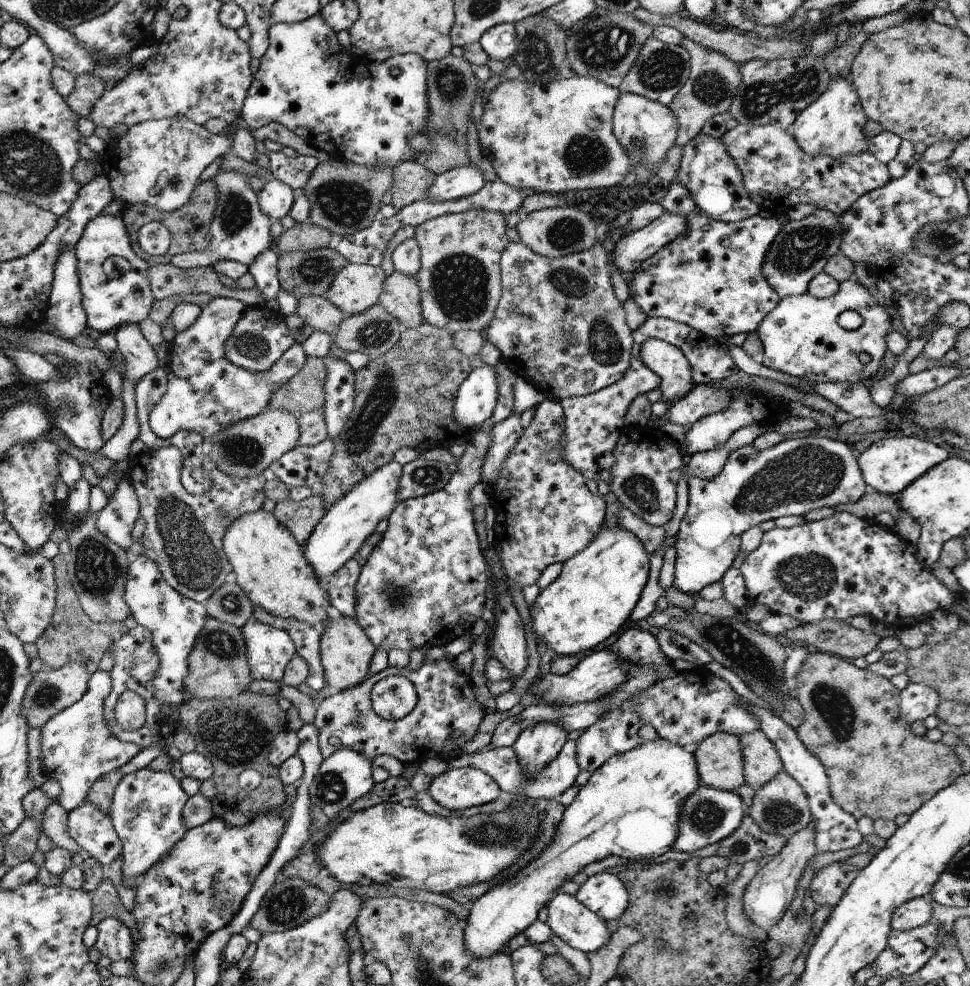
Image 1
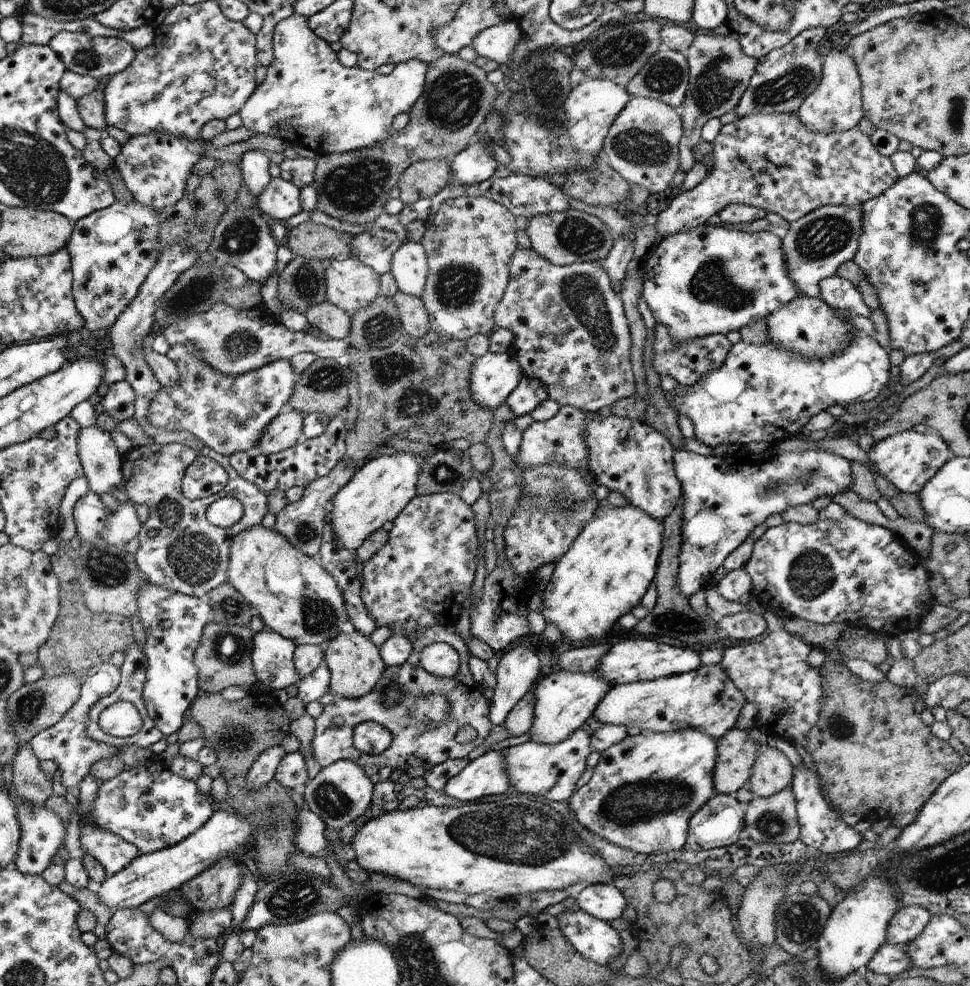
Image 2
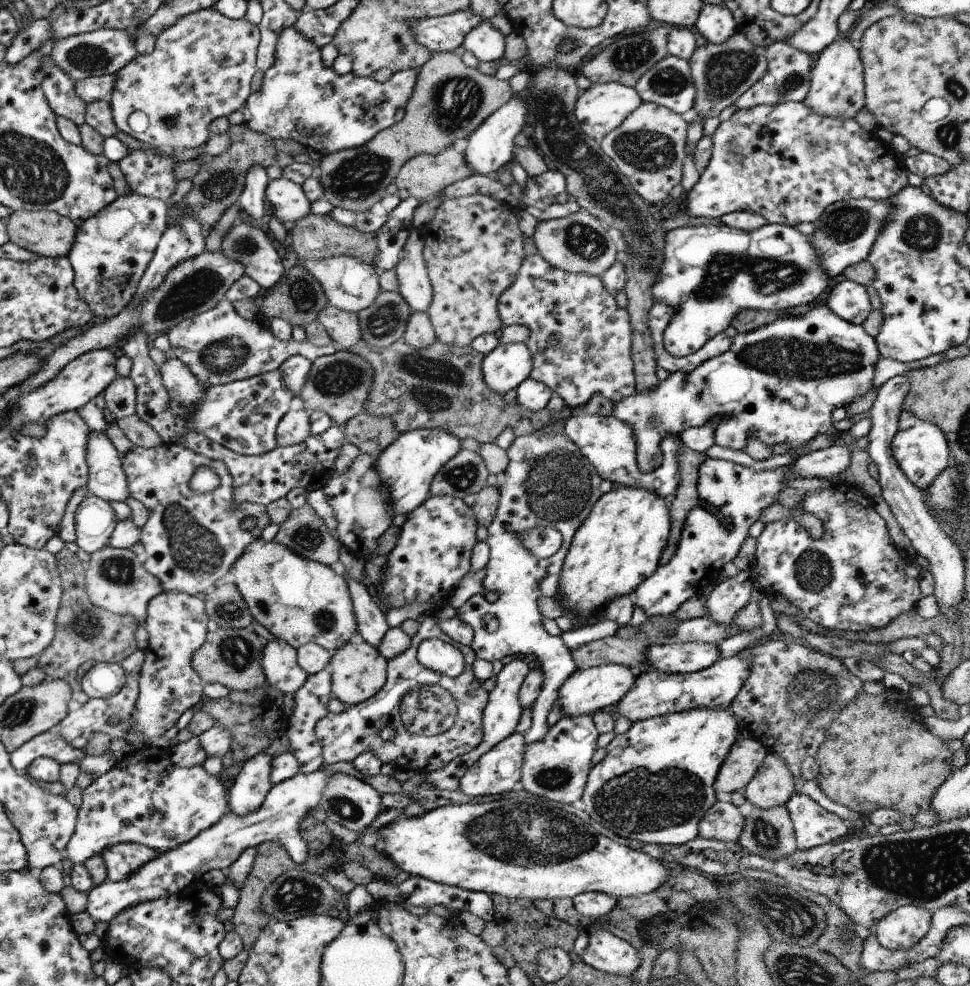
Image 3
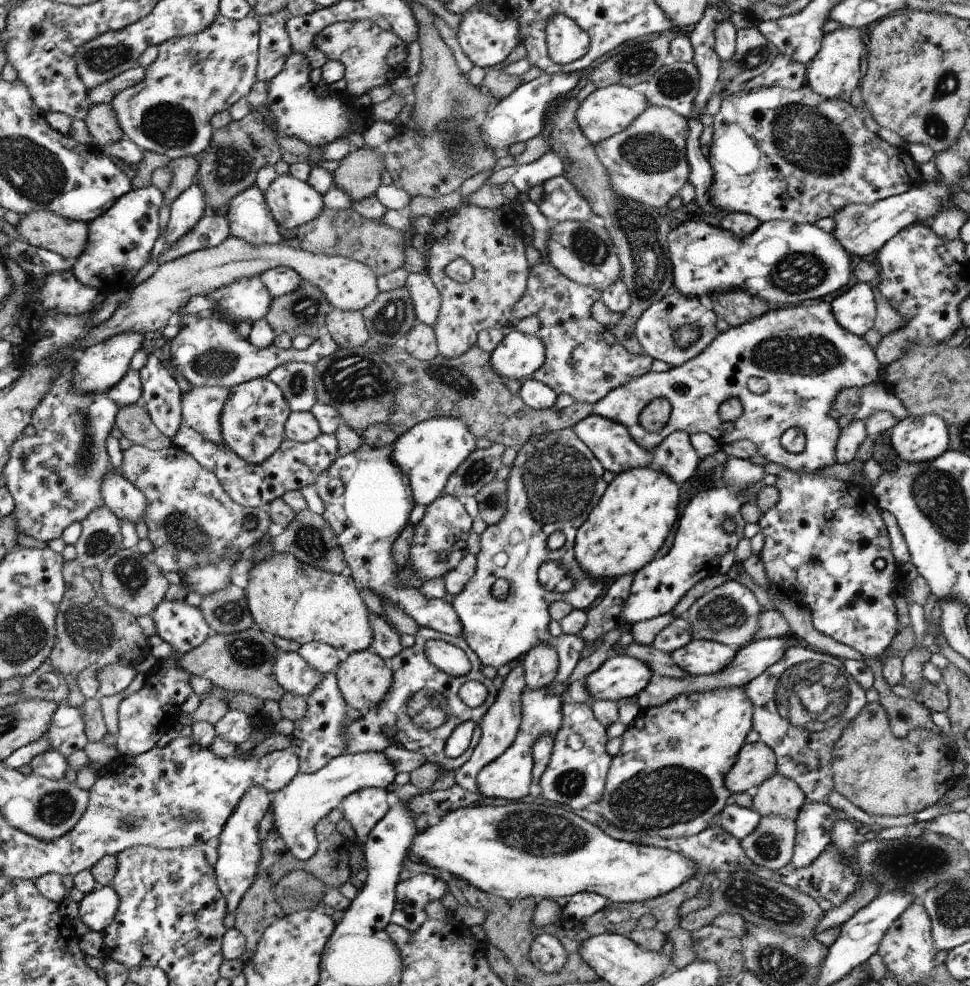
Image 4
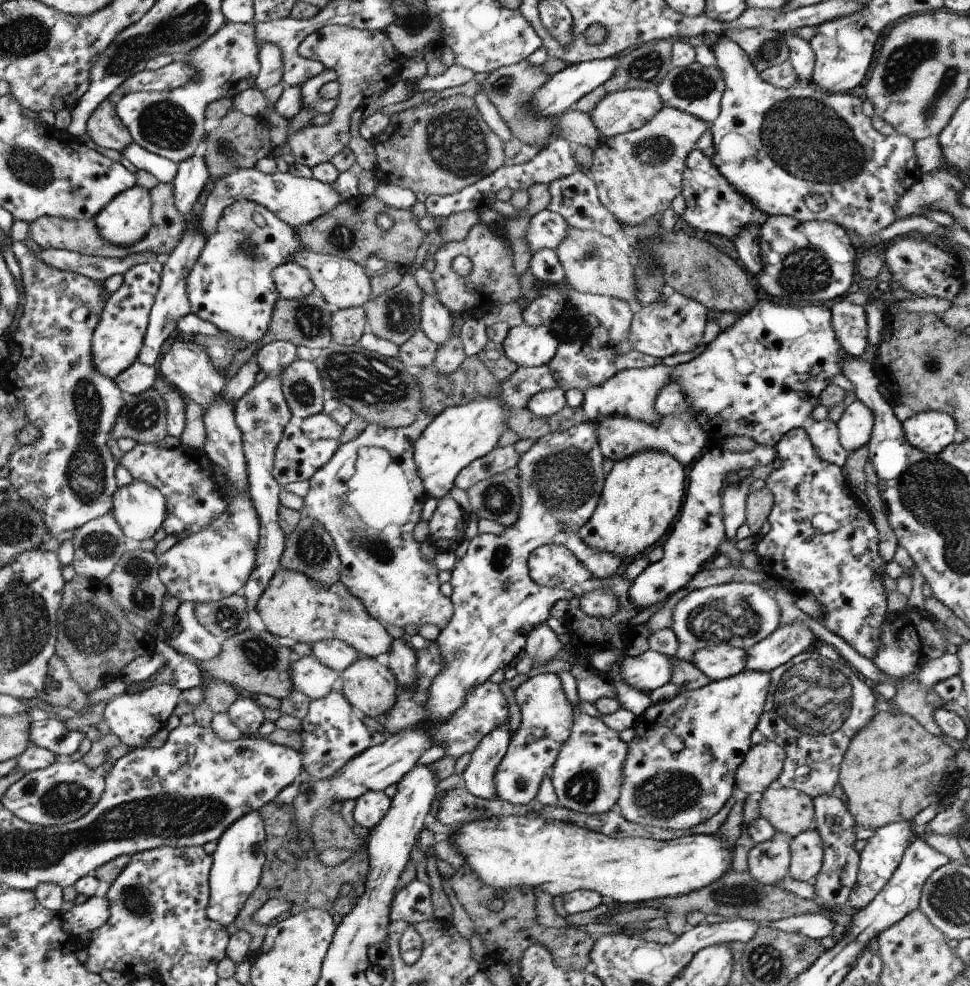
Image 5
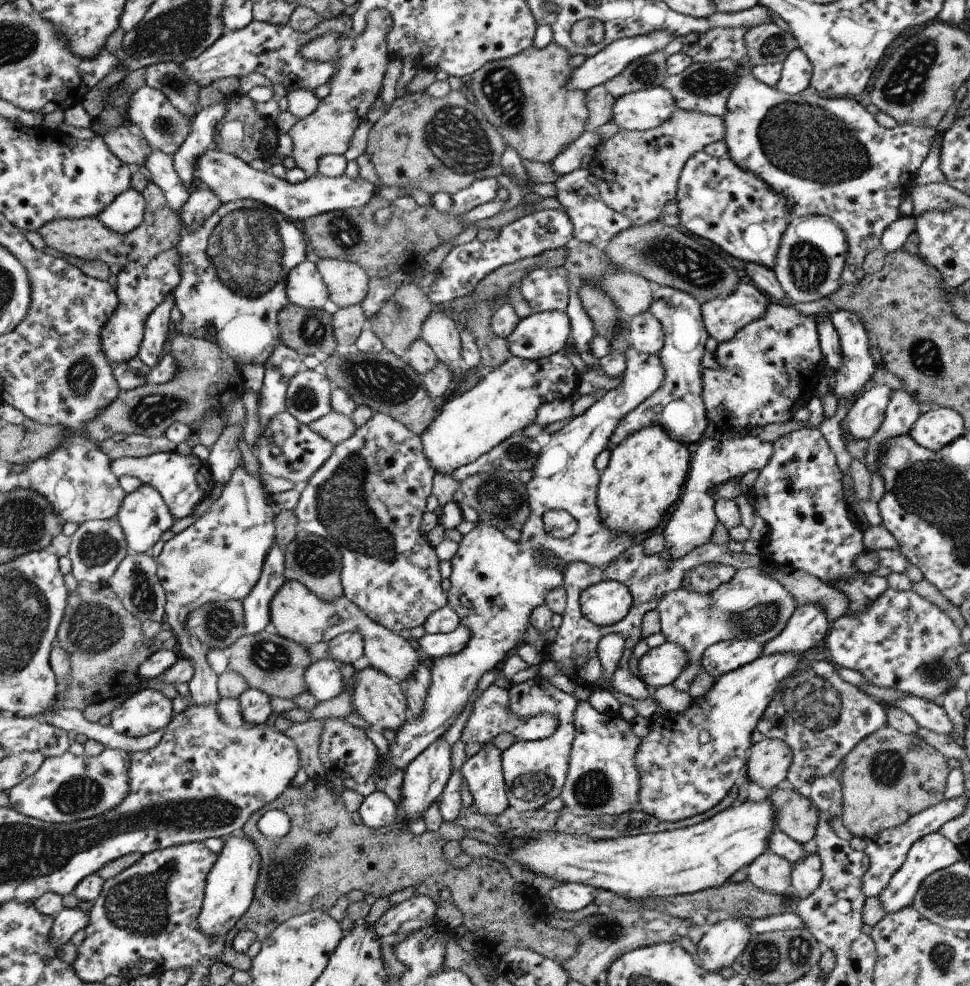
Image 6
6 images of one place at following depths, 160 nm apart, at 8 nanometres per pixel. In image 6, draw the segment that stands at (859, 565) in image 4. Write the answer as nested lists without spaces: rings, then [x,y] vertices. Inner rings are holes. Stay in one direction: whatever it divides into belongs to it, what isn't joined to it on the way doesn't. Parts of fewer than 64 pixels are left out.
[[[799,429],[788,433],[772,443],[774,450],[771,459],[766,466],[759,470],[759,476],[754,487],[746,492],[748,500],[754,507],[755,514],[766,521],[769,533],[765,538],[765,553],[762,561],[772,564],[774,567],[784,568],[790,566],[793,570],[804,570],[806,574],[816,576],[827,585],[844,592],[848,597],[848,608],[844,615],[850,617],[863,611],[869,603],[874,602],[890,588],[886,577],[874,575],[864,576],[859,572],[854,562],[860,552],[866,548],[862,543],[864,538],[862,528],[853,521],[849,511],[842,484],[842,473],[836,465],[836,456],[824,439],[820,429]]]

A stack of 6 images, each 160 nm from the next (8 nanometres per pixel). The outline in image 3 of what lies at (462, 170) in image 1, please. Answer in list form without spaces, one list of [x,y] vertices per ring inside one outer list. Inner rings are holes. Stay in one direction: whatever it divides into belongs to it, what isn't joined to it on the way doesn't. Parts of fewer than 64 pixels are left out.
[[[512,99],[492,113],[465,141],[463,153],[473,174],[492,175],[508,166],[513,158],[514,138],[526,123],[526,106],[521,99]]]

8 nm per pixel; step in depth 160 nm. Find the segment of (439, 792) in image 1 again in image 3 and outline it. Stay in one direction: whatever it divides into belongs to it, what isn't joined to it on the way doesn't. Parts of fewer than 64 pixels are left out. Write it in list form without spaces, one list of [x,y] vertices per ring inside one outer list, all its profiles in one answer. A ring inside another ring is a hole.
[[[512,733],[504,741],[500,741],[490,752],[483,754],[479,762],[472,766],[462,782],[459,790],[468,796],[494,796],[494,794],[508,794],[512,790],[520,789],[522,766],[525,760],[526,736],[522,733]]]

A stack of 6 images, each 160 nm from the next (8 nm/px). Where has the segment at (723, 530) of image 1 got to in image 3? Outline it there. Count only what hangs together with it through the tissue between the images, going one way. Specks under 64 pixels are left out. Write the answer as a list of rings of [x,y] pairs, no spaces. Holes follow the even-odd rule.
[[[844,443],[832,445],[827,449],[812,450],[805,455],[798,456],[787,467],[778,467],[765,471],[748,468],[747,466],[736,464],[734,461],[708,457],[699,468],[697,478],[699,501],[695,507],[692,507],[688,511],[676,552],[668,561],[668,564],[659,565],[656,572],[650,578],[641,582],[636,587],[636,590],[632,592],[635,606],[639,606],[644,610],[648,618],[674,615],[677,608],[680,608],[691,596],[702,594],[704,588],[710,586],[710,584],[716,586],[724,579],[722,567],[727,562],[732,561],[736,554],[740,552],[742,543],[749,536],[748,530],[750,530],[750,526],[759,520],[764,509],[767,509],[778,501],[779,492],[786,488],[786,482],[796,480],[796,478],[826,478],[832,481],[841,475],[850,465],[851,454],[848,452],[848,448]],[[710,506],[716,508],[716,512]],[[722,518],[728,520],[728,526],[723,527]]]

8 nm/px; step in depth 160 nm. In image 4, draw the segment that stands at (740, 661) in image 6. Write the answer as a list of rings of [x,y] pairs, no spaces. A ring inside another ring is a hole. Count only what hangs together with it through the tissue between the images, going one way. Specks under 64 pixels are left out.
[[[694,639],[669,655],[676,666],[691,675],[707,675],[728,666],[736,650],[712,639]]]

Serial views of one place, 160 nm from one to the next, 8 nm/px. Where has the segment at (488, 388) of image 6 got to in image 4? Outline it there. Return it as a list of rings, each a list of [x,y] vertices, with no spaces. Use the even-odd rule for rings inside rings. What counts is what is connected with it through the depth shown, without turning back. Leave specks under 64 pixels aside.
[[[434,417],[419,422],[397,437],[393,444],[394,460],[410,478],[416,505],[428,506],[444,494],[451,474],[476,450],[475,440],[466,423],[452,417]]]

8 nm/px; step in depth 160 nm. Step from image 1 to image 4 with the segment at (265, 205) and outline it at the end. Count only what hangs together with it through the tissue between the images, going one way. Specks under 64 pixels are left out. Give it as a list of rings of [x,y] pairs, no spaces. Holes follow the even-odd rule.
[[[290,174],[278,175],[264,194],[275,221],[290,234],[324,210],[323,195],[307,180],[301,181]]]

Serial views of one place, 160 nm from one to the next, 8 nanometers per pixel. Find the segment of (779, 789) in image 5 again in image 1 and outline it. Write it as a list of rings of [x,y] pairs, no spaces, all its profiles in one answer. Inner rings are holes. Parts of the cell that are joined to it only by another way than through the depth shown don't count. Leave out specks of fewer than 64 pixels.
[[[758,728],[739,736],[745,783],[757,791],[783,769],[776,745]]]

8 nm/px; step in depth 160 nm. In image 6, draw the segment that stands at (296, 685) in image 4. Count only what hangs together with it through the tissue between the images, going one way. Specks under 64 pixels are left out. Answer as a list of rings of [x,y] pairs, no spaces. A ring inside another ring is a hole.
[[[330,658],[314,659],[304,672],[306,691],[319,702],[338,696],[344,686],[339,667],[340,665]]]

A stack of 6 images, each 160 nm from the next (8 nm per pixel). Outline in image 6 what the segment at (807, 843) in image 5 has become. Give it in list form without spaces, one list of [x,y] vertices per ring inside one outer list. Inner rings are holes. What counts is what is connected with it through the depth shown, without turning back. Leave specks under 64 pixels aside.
[[[808,853],[792,865],[791,887],[802,897],[807,897],[819,885],[823,877],[819,854]]]

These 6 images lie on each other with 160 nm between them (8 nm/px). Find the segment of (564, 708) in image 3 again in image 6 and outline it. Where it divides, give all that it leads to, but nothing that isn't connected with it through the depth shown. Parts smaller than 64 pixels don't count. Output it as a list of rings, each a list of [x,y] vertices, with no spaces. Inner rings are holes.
[[[666,642],[662,646],[649,648],[648,652],[639,658],[639,677],[651,691],[654,691],[660,686],[673,684],[683,670],[687,668],[688,661],[685,650],[674,643]]]

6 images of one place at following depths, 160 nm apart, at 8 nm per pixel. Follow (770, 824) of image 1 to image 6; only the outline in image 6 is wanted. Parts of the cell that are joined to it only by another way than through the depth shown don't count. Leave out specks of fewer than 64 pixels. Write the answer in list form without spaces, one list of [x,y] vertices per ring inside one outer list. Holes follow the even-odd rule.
[[[768,850],[748,865],[747,878],[756,888],[785,896],[791,887],[792,869],[793,865],[785,858]]]

